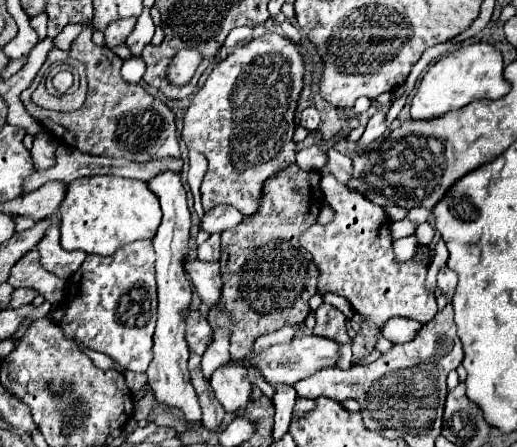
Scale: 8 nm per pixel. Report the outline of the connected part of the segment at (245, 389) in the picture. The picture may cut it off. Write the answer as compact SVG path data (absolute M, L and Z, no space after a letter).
M221 365L211 377L211 387L217 401L233 417L239 417L251 401L253 385L249 383L247 369L243 365Z

